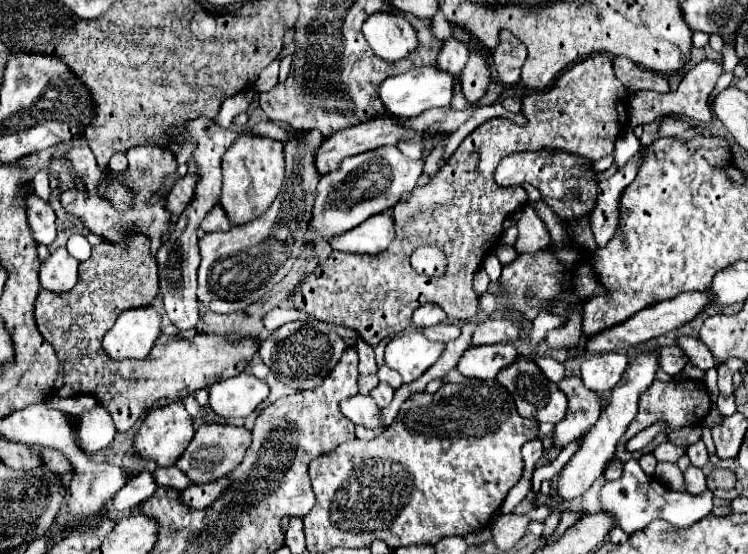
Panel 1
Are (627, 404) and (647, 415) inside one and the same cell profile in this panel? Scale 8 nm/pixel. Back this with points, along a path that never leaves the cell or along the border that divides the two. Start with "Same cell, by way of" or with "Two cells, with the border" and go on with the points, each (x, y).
Two cells, with the border (617, 444), (625, 434), (629, 423), (632, 423), (633, 419), (637, 416), (641, 393), (646, 391), (646, 388), (649, 388), (656, 378)

